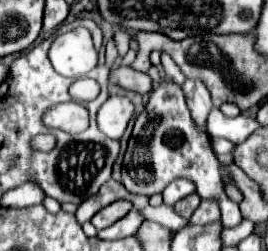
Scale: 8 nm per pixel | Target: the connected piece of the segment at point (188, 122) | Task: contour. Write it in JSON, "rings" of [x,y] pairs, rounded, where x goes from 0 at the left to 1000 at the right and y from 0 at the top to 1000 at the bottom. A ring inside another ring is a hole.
{"rings":[[[616,323],[593,347],[578,347],[563,363],[556,410],[541,418],[541,442],[504,474],[451,697],[459,697],[459,737],[474,745],[481,769],[549,785],[608,769],[608,753],[638,721],[698,705],[713,729],[728,729],[735,777],[817,793],[840,904],[884,904],[907,880],[892,817],[840,777],[817,689],[817,641],[787,594],[787,562],[757,522],[728,506],[690,410],[683,355],[646,323]]]}

